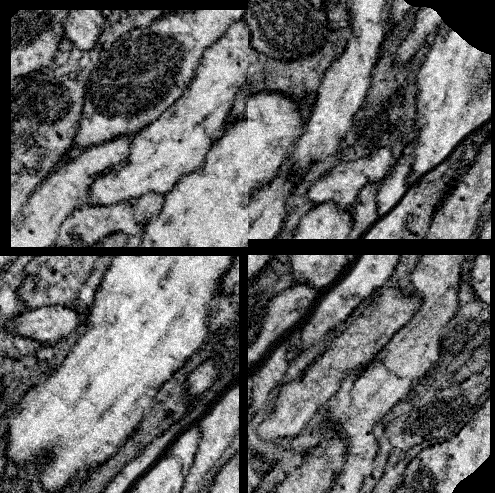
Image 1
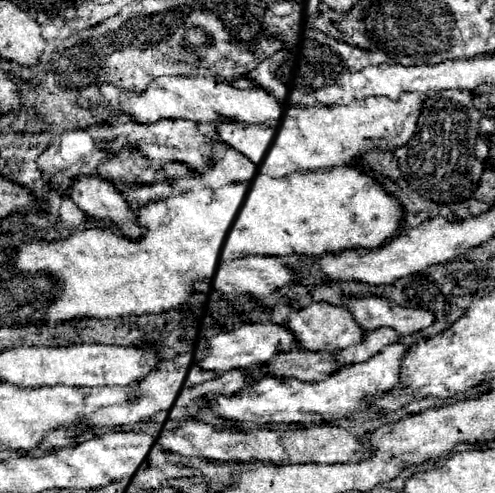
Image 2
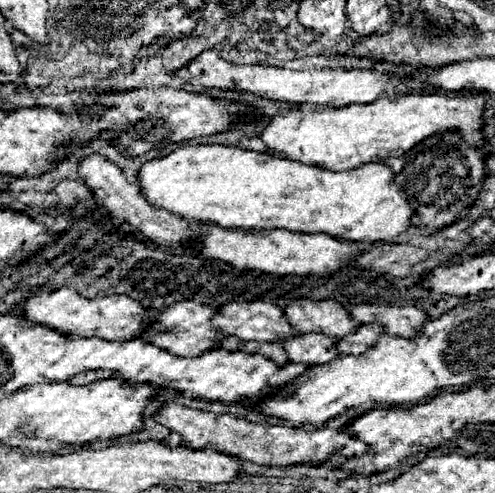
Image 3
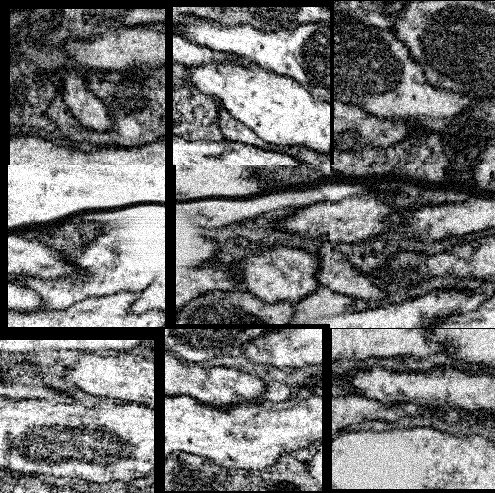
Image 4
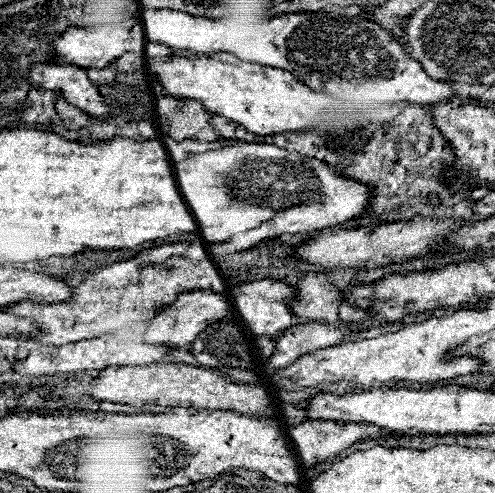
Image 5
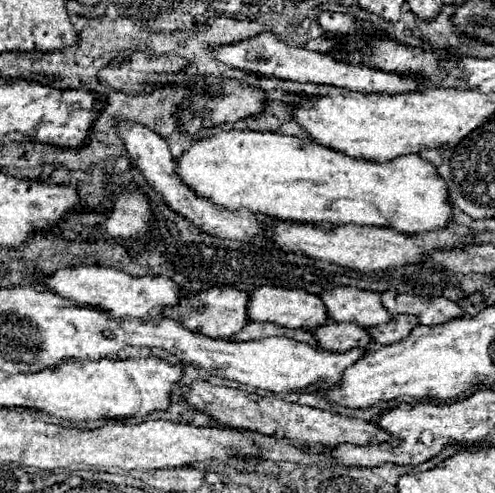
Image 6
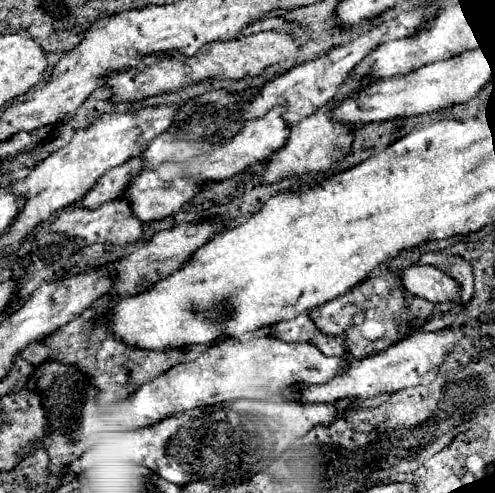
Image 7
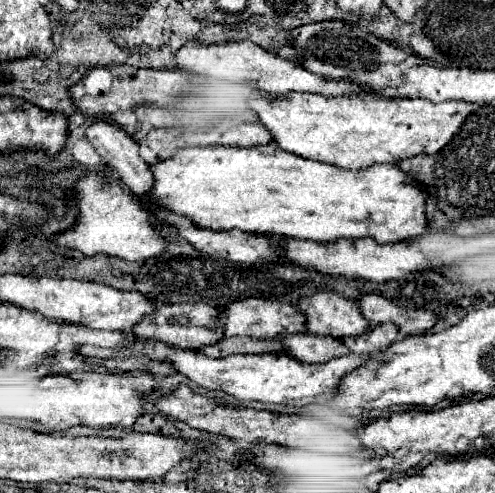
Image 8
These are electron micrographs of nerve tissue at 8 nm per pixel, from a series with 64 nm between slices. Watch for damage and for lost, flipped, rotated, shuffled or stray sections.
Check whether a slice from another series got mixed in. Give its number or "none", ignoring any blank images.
none

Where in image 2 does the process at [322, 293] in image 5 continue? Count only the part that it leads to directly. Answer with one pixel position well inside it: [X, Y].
[371, 313]

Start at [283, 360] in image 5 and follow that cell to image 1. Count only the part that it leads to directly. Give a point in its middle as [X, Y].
[366, 211]

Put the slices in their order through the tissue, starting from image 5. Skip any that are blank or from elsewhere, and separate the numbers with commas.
5, 4, 7, 1, 2, 8, 6, 3

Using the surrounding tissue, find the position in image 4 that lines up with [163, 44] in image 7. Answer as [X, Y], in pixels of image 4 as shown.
[208, 418]

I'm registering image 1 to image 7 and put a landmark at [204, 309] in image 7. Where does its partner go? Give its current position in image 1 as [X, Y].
[225, 183]

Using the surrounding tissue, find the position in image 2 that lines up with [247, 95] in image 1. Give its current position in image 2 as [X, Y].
[362, 155]

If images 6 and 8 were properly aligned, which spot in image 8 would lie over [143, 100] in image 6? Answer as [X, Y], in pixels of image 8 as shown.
[125, 114]

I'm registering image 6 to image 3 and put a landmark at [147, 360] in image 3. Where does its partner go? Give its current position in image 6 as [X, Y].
[188, 343]

